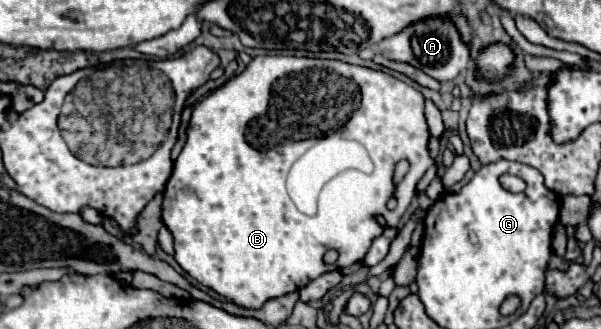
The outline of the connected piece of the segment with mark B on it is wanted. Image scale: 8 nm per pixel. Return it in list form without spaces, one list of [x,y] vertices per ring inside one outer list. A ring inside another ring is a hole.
[[[282,55],[254,57],[240,75],[194,107],[186,145],[174,161],[162,201],[162,221],[166,227],[170,221],[170,231],[174,235],[174,259],[190,277],[216,291],[220,297],[246,309],[260,309],[268,299],[298,291],[322,273],[362,261],[370,243],[382,235],[384,227],[398,225],[416,195],[416,183],[434,163],[428,157],[428,141],[430,131],[424,119],[422,93],[384,71],[328,59]],[[358,109],[360,117],[364,117],[360,119],[360,127],[368,131],[362,131],[360,137],[348,139],[364,143],[368,155],[372,155],[372,175],[356,175],[356,179],[348,179],[348,183],[344,183],[344,191],[340,191],[340,187],[334,191],[332,187],[332,191],[328,191],[328,199],[324,199],[324,207],[320,207],[316,215],[300,215],[300,211],[292,207],[288,191],[284,191],[284,175],[288,175],[288,167],[292,167],[296,157],[300,157],[300,145],[294,143],[328,131],[340,131],[354,113],[358,113]],[[402,159],[410,163],[410,171],[398,185],[394,185],[394,167]],[[394,195],[398,203],[392,211],[386,203]],[[376,215],[382,215],[386,225],[380,225],[374,219]],[[328,249],[336,249],[340,253],[338,261],[332,265],[324,265],[324,253]]]

